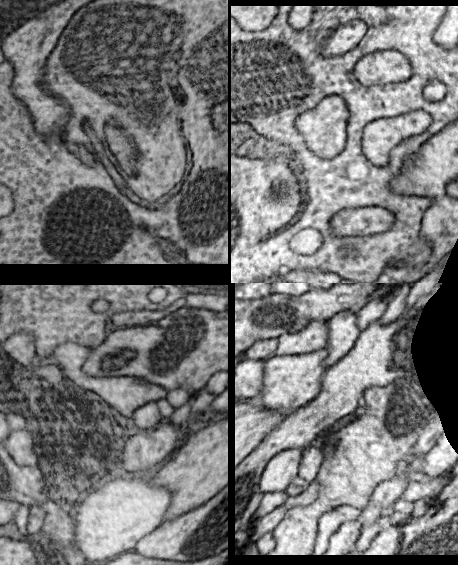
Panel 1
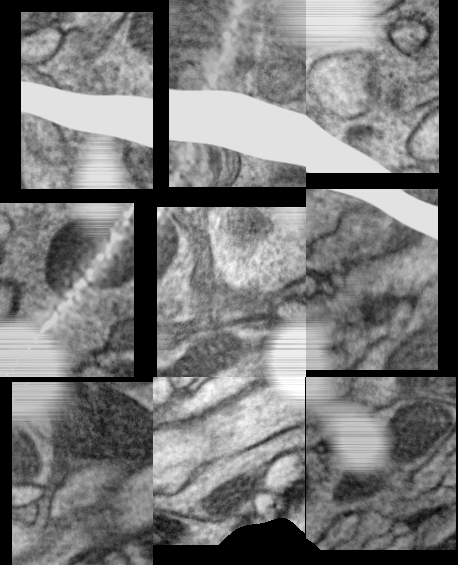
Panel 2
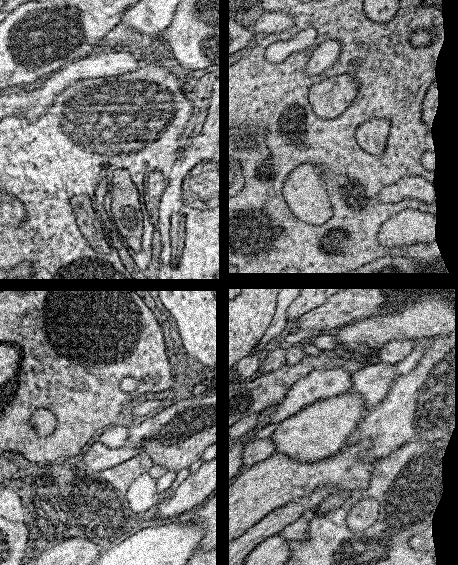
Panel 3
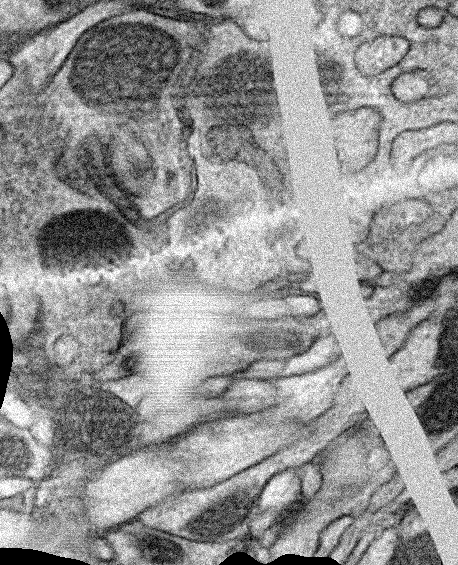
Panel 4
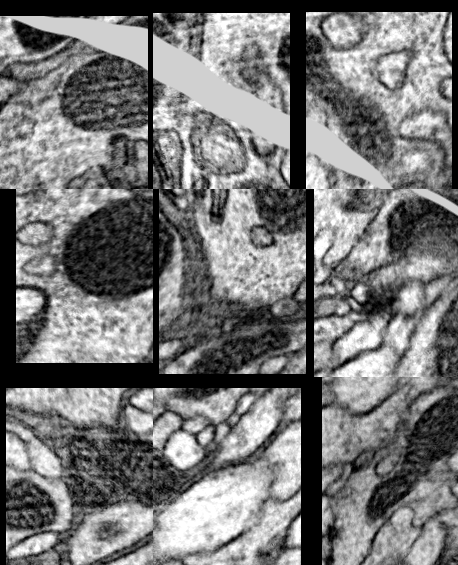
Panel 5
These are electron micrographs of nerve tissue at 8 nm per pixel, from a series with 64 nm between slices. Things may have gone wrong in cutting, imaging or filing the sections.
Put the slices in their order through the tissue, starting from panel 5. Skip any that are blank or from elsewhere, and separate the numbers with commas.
5, 3, 2, 4, 1

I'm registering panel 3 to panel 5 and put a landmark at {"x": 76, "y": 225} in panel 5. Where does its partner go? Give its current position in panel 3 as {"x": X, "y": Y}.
{"x": 58, "y": 271}

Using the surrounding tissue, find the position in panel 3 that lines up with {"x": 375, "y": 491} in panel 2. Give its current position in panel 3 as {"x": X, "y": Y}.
{"x": 371, "y": 560}

